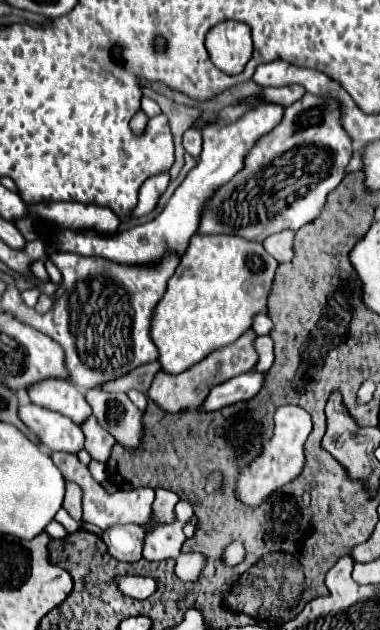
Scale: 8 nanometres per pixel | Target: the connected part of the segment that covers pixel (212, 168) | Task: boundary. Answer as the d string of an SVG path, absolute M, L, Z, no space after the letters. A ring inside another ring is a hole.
M262 104L252 112L246 112L234 124L206 126L206 122L198 120L194 126L198 128L202 126L202 134L204 134L204 144L198 164L188 172L184 182L176 188L176 192L172 194L170 202L166 204L160 216L156 216L152 222L146 222L142 226L122 230L114 236L96 236L94 232L72 232L72 230L61 229L58 233L60 251L74 252L80 256L98 256L126 266L158 264L162 262L164 256L168 256L168 252L182 258L190 244L190 238L198 232L202 212L210 202L210 198L214 196L214 192L218 192L222 184L228 184L242 170L246 154L262 138L262 134L270 132L280 124L282 112L284 112L284 106L280 104Z

